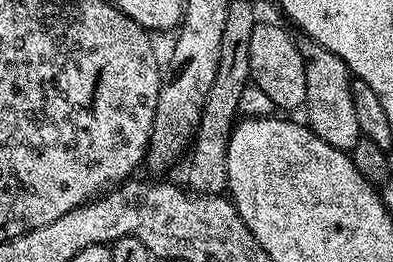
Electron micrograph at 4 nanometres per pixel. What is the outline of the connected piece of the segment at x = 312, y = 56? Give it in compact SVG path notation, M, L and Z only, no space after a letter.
M301 40L299 47L306 67L306 124L315 131L318 139L330 143L330 147L351 151L361 137L358 115L354 115L352 72L342 59L338 59L338 55L326 51L326 47L322 47L317 41Z

